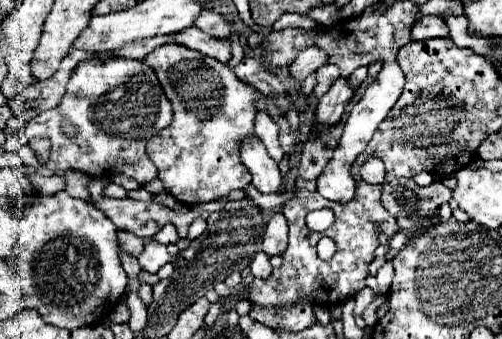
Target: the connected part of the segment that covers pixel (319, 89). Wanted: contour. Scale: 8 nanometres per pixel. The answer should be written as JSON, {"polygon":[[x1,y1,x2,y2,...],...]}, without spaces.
{"polygon":[[325,63,323,67,317,69,317,83,315,83,315,95,321,97,323,93,329,91,329,87,333,85,333,81,339,77,339,67,333,63]]}

